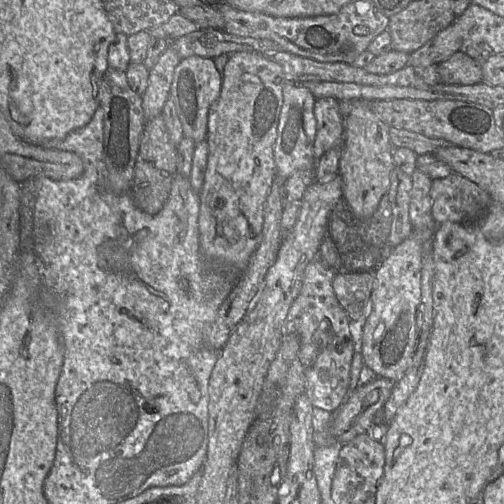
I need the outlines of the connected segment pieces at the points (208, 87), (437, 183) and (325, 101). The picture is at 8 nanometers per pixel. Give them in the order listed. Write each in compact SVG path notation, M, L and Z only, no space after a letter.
M190 56L175 68L170 97L182 124L183 136L192 139L195 145L207 138L210 108L219 98L221 85L222 78L212 58Z
M455 172L446 178L432 180L430 189L432 216L437 224L457 222L469 224L480 219L492 203L488 192Z
M331 97L318 98L315 101L316 136L313 143L313 155L316 160L329 149L342 146L344 119L339 105L340 101Z

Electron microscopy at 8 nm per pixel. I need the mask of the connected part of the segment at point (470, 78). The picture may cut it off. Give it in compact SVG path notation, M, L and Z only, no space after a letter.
M457 51L437 65L441 83L473 85L482 82L482 62Z

